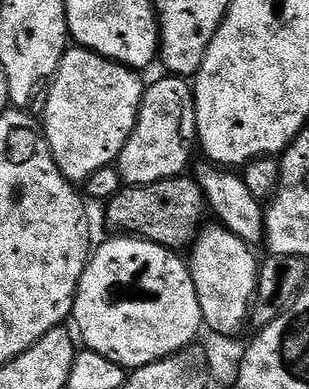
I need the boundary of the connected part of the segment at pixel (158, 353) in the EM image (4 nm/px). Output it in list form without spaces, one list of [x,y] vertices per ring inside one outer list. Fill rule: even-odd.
[[[134,237],[111,238],[115,239],[94,248],[75,294],[73,323],[79,326],[82,346],[128,369],[156,363],[192,346],[203,327],[203,314],[190,266],[184,260],[182,263],[170,247]]]

